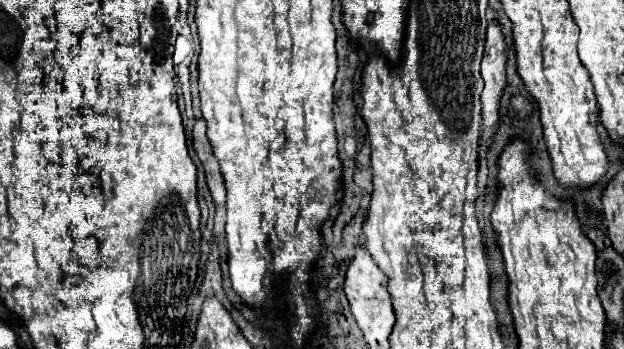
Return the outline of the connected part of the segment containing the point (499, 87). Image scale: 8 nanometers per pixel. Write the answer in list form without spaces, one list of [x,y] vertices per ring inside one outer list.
[[[497,20],[489,22],[487,40],[485,40],[485,54],[481,62],[481,76],[485,80],[485,88],[481,94],[483,104],[483,138],[487,144],[491,142],[497,122],[499,122],[499,98],[505,86],[505,38],[501,32],[501,24]]]

